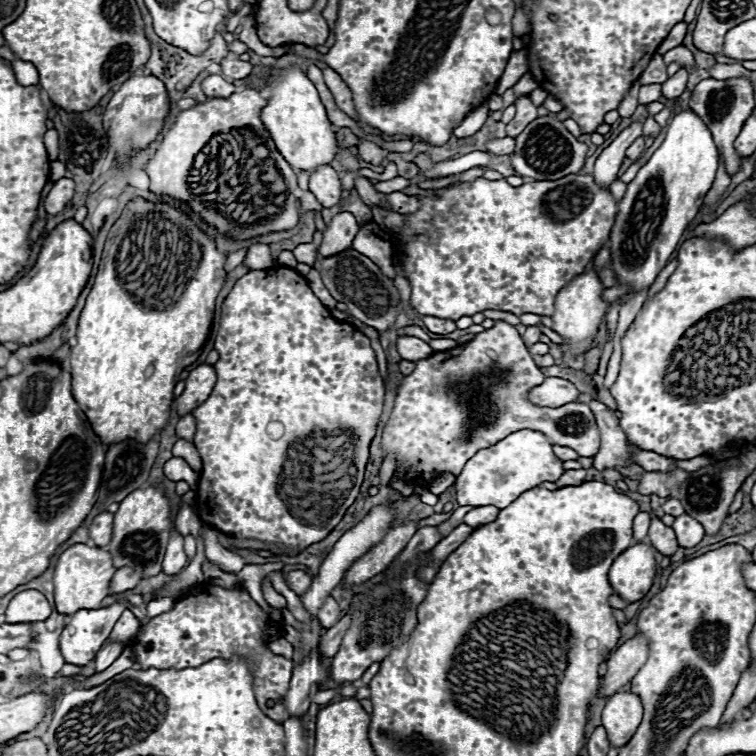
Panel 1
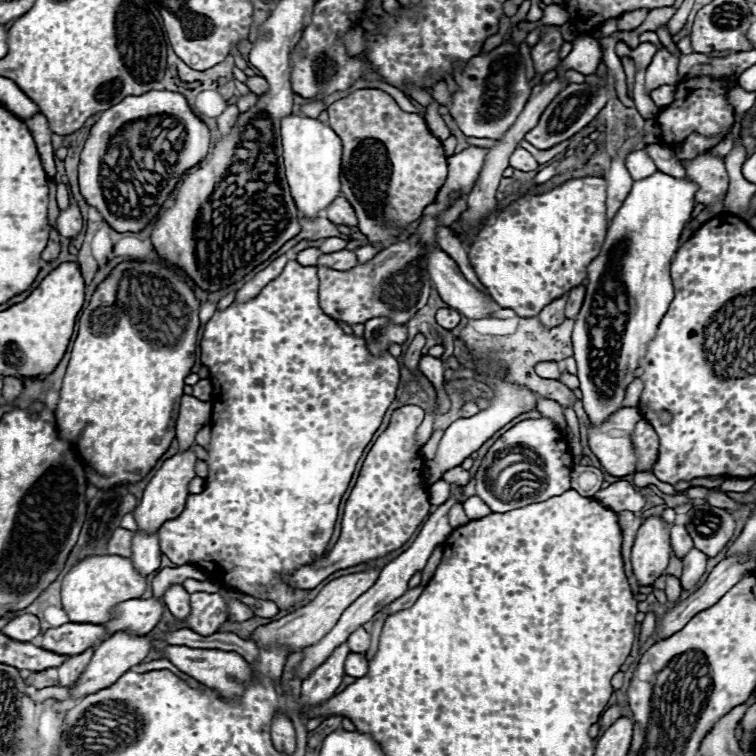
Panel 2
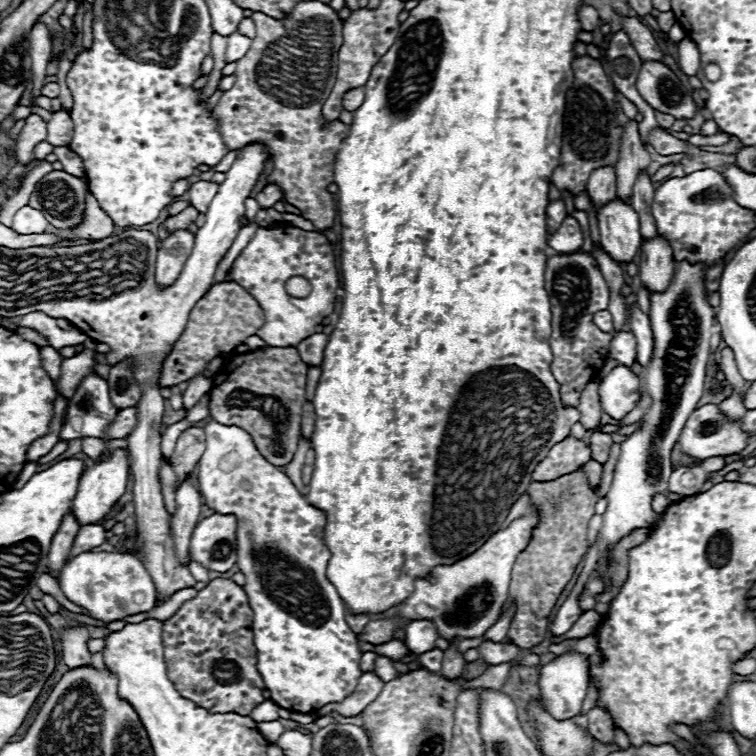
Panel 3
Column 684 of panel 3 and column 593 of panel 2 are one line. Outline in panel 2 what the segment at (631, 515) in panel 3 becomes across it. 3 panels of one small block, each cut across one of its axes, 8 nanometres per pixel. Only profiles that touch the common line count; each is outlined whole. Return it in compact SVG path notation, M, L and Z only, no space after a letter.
M654 172L648 178L634 180L630 194L626 196L620 210L616 212L616 216L608 226L600 254L588 266L586 298L580 314L576 316L572 342L574 342L574 358L578 364L576 376L580 378L584 410L594 424L602 424L604 420L608 420L612 412L622 408L626 386L634 380L632 372L638 368L638 362L646 352L646 344L656 334L658 324L674 298L670 262L680 246L682 230L692 218L690 214L696 204L698 188L700 186L688 178L674 178L662 172Z

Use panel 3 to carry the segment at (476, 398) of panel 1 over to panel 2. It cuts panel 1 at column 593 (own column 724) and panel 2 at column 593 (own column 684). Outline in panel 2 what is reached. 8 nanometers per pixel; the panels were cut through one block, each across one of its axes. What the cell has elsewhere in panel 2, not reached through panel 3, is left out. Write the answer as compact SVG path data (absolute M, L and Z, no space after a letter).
M620 408L606 422L594 426L588 422L588 446L612 476L634 474L636 454L630 442L632 428L640 420L638 408Z

